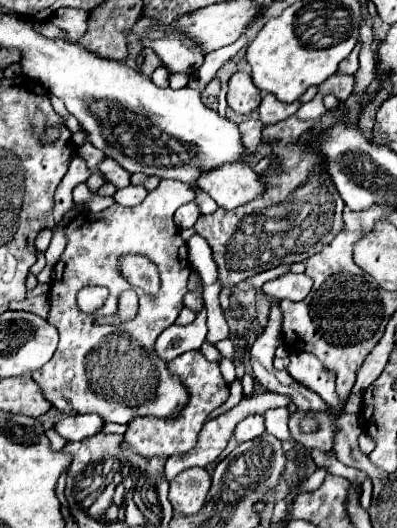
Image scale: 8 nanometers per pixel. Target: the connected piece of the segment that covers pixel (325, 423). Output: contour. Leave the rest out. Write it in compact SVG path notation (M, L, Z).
M294 413L290 417L292 437L294 437L294 441L302 443L304 447L318 447L322 451L330 451L332 437L334 437L334 419L330 413L316 413L316 421L318 421L318 429L304 433L304 431L300 431L300 417Z

